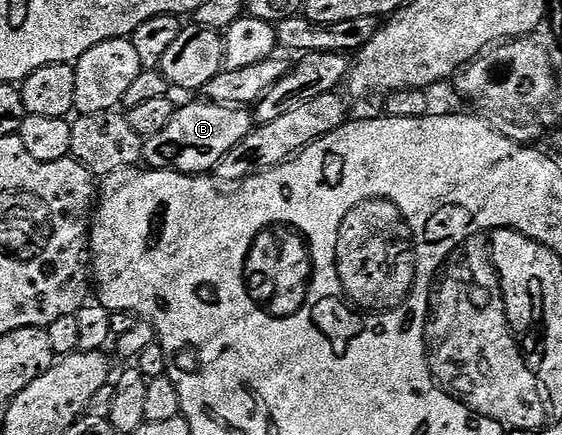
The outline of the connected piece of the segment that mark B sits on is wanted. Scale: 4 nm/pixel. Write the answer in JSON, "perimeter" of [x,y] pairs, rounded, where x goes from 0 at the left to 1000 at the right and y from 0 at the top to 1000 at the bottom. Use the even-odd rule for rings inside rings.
{"perimeter":[[[352,232],[335,246],[320,244],[311,257],[308,278],[286,297],[254,331],[253,372],[263,386],[279,393],[319,393],[326,402],[368,402],[381,395],[390,372],[445,306],[450,290],[450,264],[431,246],[395,246],[384,237]]]}

